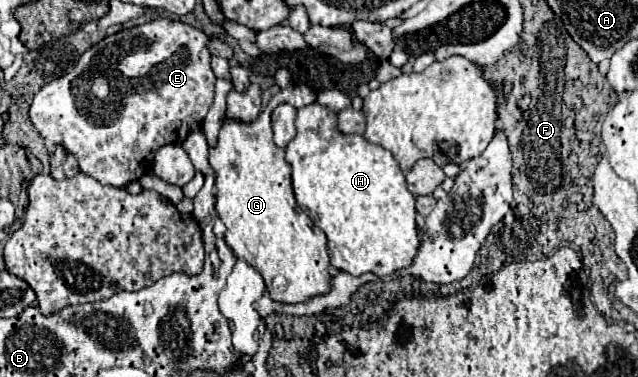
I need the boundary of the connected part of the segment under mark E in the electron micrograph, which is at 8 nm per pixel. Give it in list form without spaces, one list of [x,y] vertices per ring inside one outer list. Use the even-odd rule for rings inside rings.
[[[159,18],[143,26],[121,30],[91,46],[75,64],[75,68],[61,78],[45,84],[33,98],[29,118],[47,142],[47,146],[65,146],[79,162],[83,174],[93,176],[101,184],[127,186],[137,182],[153,168],[157,148],[165,144],[181,144],[193,130],[199,130],[207,110],[213,104],[215,76],[209,64],[209,36],[201,30]]]

